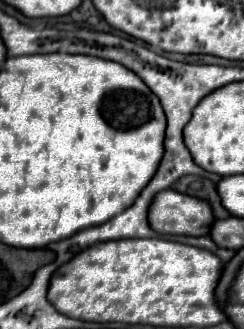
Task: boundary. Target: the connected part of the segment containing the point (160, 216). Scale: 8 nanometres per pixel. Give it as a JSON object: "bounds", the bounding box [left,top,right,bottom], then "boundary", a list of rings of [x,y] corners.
{"bounds":[148,190,214,236],"boundary":[[[162,190],[148,208],[148,224],[158,234],[206,236],[214,216],[204,200],[184,196],[176,190]]]}

